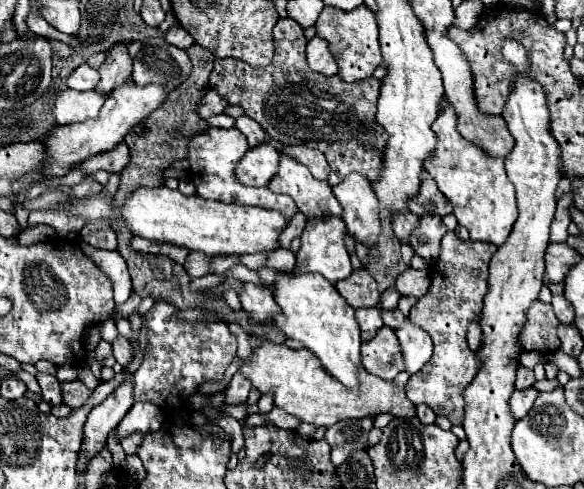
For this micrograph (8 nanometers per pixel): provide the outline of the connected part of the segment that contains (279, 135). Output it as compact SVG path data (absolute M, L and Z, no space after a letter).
M287 17L287 19L279 19L277 25L275 25L275 57L273 57L273 61L271 61L267 67L251 67L251 65L243 63L241 59L233 59L233 57L215 59L215 61L213 61L213 71L211 71L211 87L213 87L219 95L227 97L227 101L229 101L231 105L241 105L241 107L245 109L245 115L249 115L251 119L255 119L255 121L271 135L271 139L275 139L275 141L279 141L279 143L285 143L285 145L307 145L307 147L311 147L311 149L319 149L319 151L327 157L327 163L331 165L331 173L329 173L329 185L331 185L331 187L337 185L337 183L341 183L341 181L343 181L349 173L353 173L353 171L359 173L359 175L363 175L363 177L369 179L369 181L379 179L379 171L381 171L381 163L383 163L383 155L385 155L385 147L387 147L387 135L379 135L379 133L383 133L383 129L377 125L377 119L375 119L381 83L379 83L375 77L363 79L363 81L359 81L359 83L343 83L337 75L335 75L335 77L323 77L323 75L319 75L319 73L315 73L315 71L311 71L311 69L307 67L305 45L307 45L307 39L305 39L303 29L299 27L299 23L295 23L295 21L289 19L289 17Z

